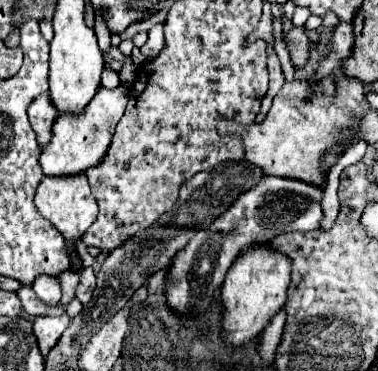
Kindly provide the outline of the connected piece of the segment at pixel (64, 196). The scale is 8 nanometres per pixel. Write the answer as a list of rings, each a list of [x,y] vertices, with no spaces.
[[[79,174],[75,178],[73,176],[71,178],[43,178],[43,182],[37,188],[35,204],[39,208],[39,214],[45,220],[49,220],[69,242],[79,240],[97,218],[97,200],[91,194],[87,176],[83,176],[83,174]]]

